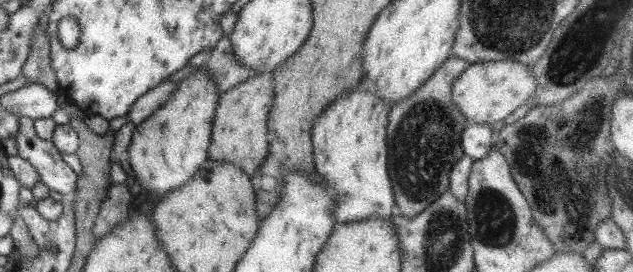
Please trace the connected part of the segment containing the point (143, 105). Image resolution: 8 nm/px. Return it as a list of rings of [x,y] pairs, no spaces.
[[[167,79],[140,95],[127,113],[129,122],[135,125],[140,124],[170,98],[172,91],[177,86],[177,82]]]

